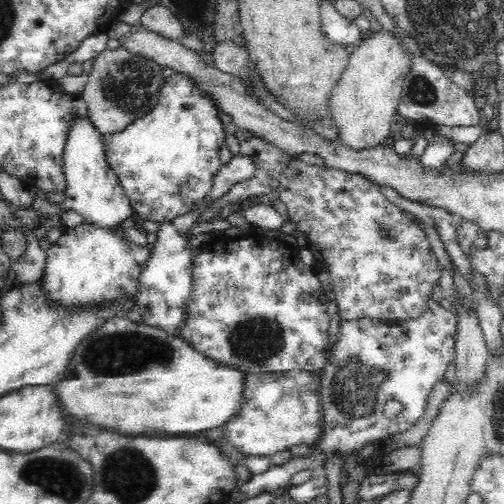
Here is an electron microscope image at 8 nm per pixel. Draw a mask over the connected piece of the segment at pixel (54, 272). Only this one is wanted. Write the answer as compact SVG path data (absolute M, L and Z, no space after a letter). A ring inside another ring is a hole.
M84 221L75 228L65 228L60 240L46 251L46 268L39 280L42 295L48 303L64 307L70 313L102 311L107 307L114 307L118 311L118 315L114 316L128 318L128 312L137 309L139 278L149 256L150 250L128 242L123 230L112 233L100 231Z

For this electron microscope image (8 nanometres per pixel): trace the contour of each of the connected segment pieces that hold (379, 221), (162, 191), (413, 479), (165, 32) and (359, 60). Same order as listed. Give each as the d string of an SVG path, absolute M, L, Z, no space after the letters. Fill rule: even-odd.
M305 157L293 158L286 168L281 172L279 178L279 185L276 190L275 195L277 195L288 209L288 214L290 215L289 220L295 222L300 229L300 236L302 238L302 245L312 251L314 254L315 266L314 268L318 270L324 270L333 282L333 290L336 295L336 303L338 306L338 313L342 319L354 320L354 319L370 319L370 320L382 320L386 322L387 325L396 325L404 320L418 320L420 316L428 313L429 303L432 302L432 292L434 288L438 286L438 280L442 276L442 266L432 250L432 244L430 244L430 238L426 234L426 230L422 228L422 222L417 218L414 213L406 212L402 210L400 206L396 206L394 202L390 202L378 184L374 184L370 179L362 176L360 173L349 173L330 165L325 166L315 166L312 163L307 162Z
M175 72L165 78L158 104L150 112L136 117L120 132L103 134L101 144L105 164L116 175L136 218L142 223L144 220L152 220L164 224L188 214L210 192L213 178L223 165L218 155L225 137L225 125L218 117L218 110L211 100L196 90L185 74Z
M396 472L388 474L367 475L366 480L360 482L358 496L355 502L377 500L389 492L396 490L414 490L420 482L420 476L412 472Z
M161 4L149 6L142 13L140 26L170 40L176 40L184 32L182 23Z
M384 29L378 34L365 34L349 55L344 72L329 92L327 114L336 122L336 138L352 150L376 148L390 136L390 131L396 130L397 106L409 67L409 60L396 40L398 38L394 34Z

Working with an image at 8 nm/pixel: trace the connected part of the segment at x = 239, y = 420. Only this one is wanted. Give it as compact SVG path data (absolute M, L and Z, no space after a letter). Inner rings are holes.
M303 369L244 375L239 409L222 425L226 442L244 457L270 457L297 444L312 446L321 423L315 383L314 374Z

